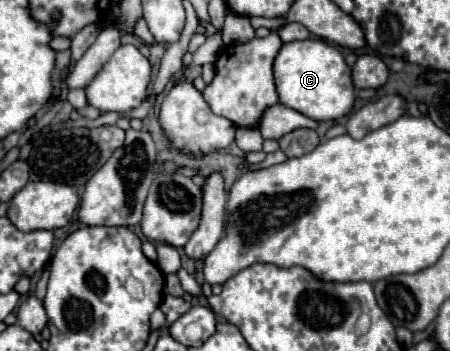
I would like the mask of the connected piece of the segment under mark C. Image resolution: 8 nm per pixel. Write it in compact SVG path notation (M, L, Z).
M307 38L283 44L275 58L273 72L279 102L317 122L337 120L353 108L355 88L351 82L351 68L345 64L341 52L325 40Z

